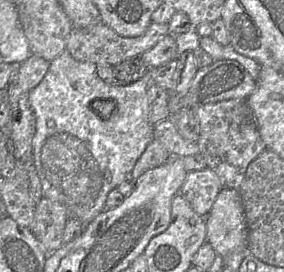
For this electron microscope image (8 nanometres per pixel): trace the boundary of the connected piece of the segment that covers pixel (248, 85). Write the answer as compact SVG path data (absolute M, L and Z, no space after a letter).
M229 59L216 60L206 67L198 68L185 95L171 94L169 96L168 110L171 116L182 109L191 109L208 103L229 99L246 100L255 88L256 81L237 61Z

